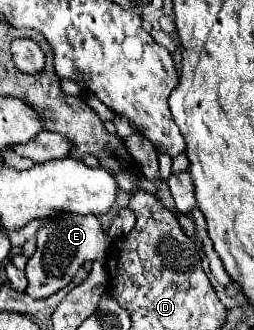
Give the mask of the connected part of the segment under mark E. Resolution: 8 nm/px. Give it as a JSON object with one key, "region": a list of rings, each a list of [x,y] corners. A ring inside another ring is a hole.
{"region":[[[58,215],[50,223],[58,225],[44,225],[38,229],[38,249],[28,259],[24,269],[28,279],[26,293],[34,299],[46,299],[66,287],[82,263],[104,261],[112,243],[106,229],[92,215]]]}

